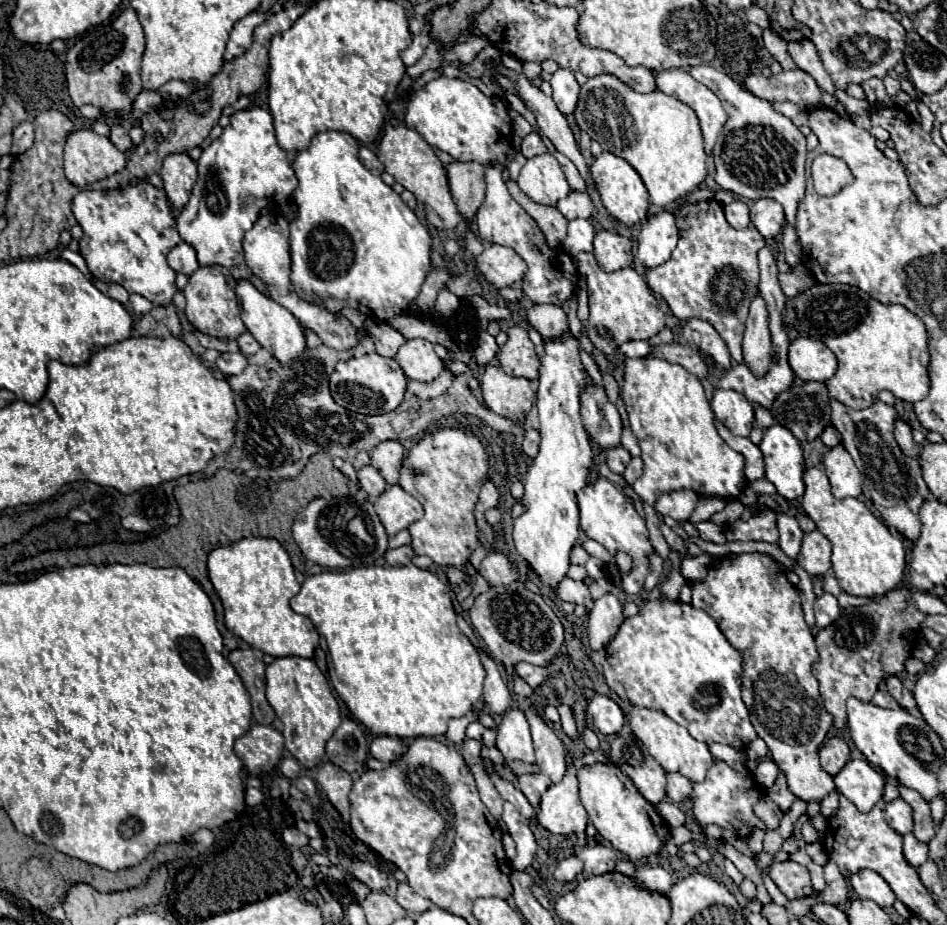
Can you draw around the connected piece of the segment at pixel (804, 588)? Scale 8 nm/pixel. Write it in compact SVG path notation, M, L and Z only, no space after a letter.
M795 563L797 576L801 578L801 584L799 584L799 594L801 594L801 602L803 602L803 610L805 610L805 622L809 624L809 628L815 626L815 614L813 614L813 604L815 604L815 592L813 592L813 582L811 582L811 576Z

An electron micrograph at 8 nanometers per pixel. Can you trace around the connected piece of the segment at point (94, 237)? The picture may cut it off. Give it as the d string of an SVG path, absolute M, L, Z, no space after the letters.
M145 180L131 184L127 190L111 190L111 192L85 190L75 196L73 214L83 228L83 238L79 240L79 254L85 258L89 270L93 272L93 276L97 280L117 282L129 294L141 294L147 300L151 300L155 306L171 304L171 300L177 292L177 286L175 286L177 272L169 268L165 256L173 246L177 246L183 240L175 228L175 218L167 204L169 202L167 202L163 188L155 188L151 182L145 182Z

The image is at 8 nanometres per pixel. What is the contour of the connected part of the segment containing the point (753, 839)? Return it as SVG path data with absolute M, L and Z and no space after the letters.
M715 760L711 770L707 772L705 782L693 786L693 812L701 824L719 824L725 834L723 838L731 842L739 852L747 856L757 856L763 850L765 824L753 814L753 804L759 800L761 788L755 784L755 778L747 774L739 774L729 768L725 762Z

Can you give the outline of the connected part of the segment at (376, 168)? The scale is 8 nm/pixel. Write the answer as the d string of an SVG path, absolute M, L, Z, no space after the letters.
M361 146L359 150L359 160L363 162L363 166L367 166L367 170L371 170L373 174L381 174L385 168L379 162L379 158L375 156L375 152L371 152L367 146Z

